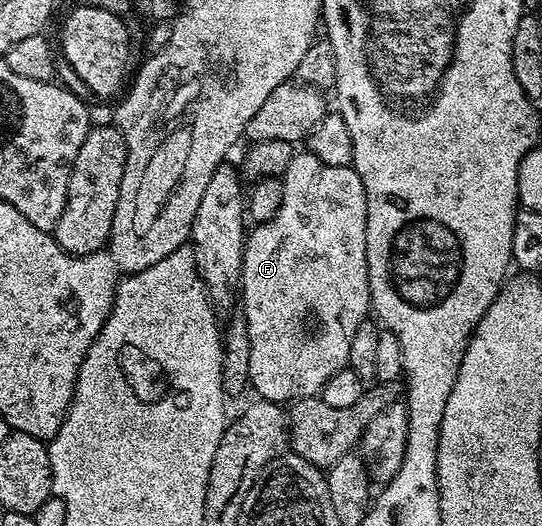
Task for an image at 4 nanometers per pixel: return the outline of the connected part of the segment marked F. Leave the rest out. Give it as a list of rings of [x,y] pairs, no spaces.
[[[308,150],[298,151],[294,155],[291,166],[287,166],[283,177],[283,202],[279,206],[279,214],[275,214],[275,218],[267,222],[256,225],[245,237],[239,307],[246,312],[247,334],[251,338],[249,383],[252,391],[257,391],[256,395],[260,399],[284,405],[286,402],[317,396],[321,387],[327,382],[327,378],[331,378],[331,374],[348,365],[352,336],[371,312],[367,278],[367,194],[359,174],[352,166],[327,166],[327,162],[321,162]]]

